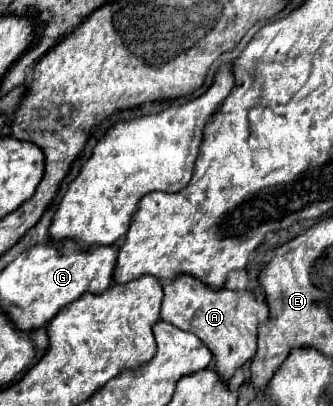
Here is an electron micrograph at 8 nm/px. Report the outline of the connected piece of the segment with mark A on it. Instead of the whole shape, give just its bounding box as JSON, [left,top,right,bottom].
[160,274,270,382]

